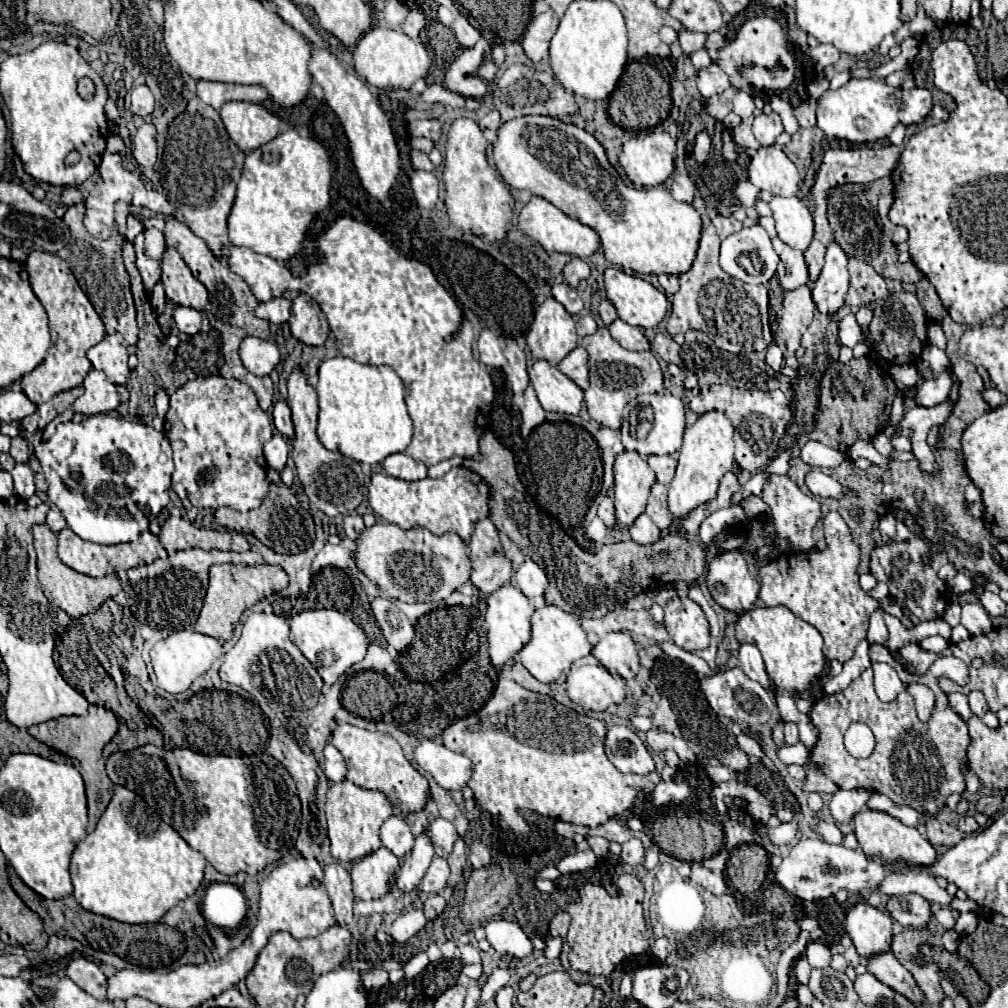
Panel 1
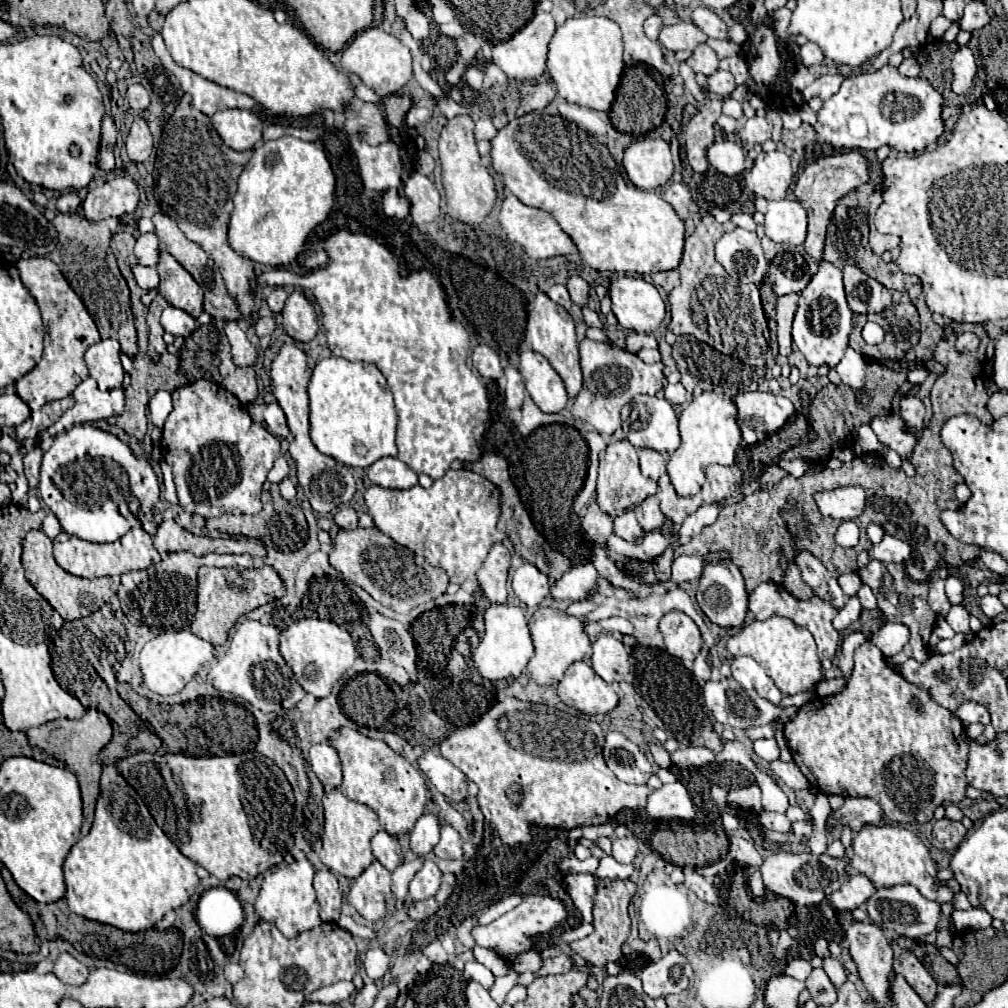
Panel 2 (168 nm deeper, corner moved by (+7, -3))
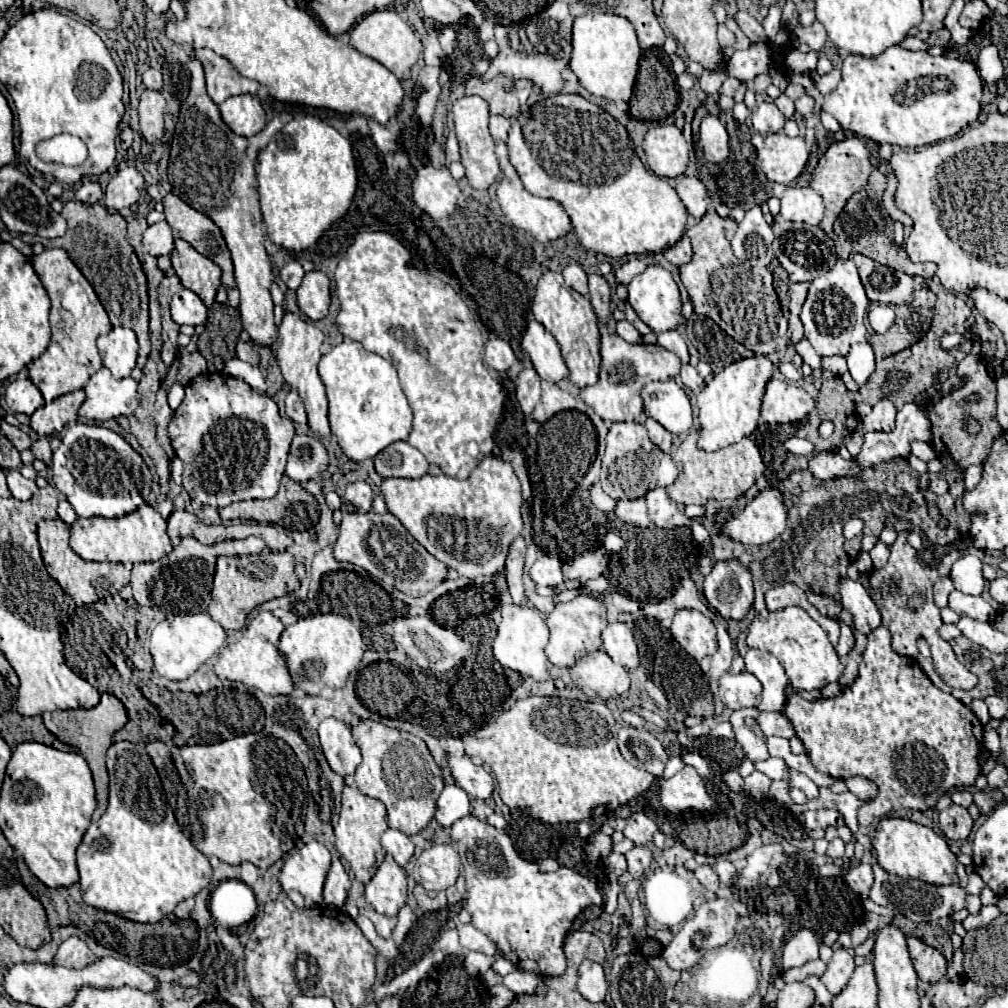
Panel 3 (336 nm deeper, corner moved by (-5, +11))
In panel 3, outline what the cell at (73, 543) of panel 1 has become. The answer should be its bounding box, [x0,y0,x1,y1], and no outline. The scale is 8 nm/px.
[71,506,171,562]

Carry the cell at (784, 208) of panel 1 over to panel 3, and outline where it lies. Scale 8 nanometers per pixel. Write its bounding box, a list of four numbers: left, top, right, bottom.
[781,186,823,226]

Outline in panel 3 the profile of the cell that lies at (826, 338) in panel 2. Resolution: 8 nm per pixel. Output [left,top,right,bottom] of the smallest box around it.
[801,258,869,356]

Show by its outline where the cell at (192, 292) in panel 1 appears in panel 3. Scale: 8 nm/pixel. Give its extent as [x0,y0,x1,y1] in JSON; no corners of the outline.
[171,238,221,306]

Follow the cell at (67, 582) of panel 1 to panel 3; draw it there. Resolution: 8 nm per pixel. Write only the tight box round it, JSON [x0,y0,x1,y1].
[37,518,113,606]

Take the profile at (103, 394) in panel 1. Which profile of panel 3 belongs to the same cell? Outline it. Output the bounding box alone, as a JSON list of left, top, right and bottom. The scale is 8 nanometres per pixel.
[79,366,137,422]

